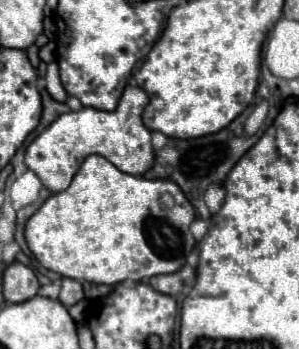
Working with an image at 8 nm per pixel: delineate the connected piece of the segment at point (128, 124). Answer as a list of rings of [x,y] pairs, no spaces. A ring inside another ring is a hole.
[[[127,86],[117,108],[113,112],[101,112],[95,108],[81,108],[77,112],[61,114],[51,126],[47,126],[25,150],[25,164],[33,170],[45,188],[51,192],[67,190],[83,160],[91,154],[99,154],[113,162],[121,172],[141,176],[155,162],[155,150],[151,146],[151,132],[145,128],[141,114],[149,102],[149,96],[139,86]]]

